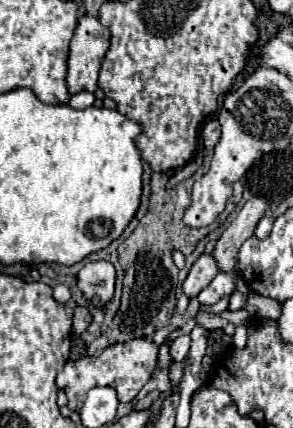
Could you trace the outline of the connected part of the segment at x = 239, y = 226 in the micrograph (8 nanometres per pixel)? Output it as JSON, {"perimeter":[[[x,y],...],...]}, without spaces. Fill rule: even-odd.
{"perimeter":[[[252,197],[246,201],[238,217],[232,221],[232,225],[222,233],[222,237],[216,243],[216,249],[212,251],[218,269],[220,271],[232,271],[238,263],[238,249],[246,239],[254,235],[256,223],[264,217],[264,211],[268,209],[270,201],[266,197]]]}

